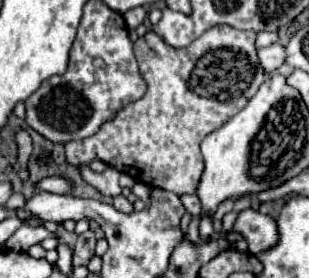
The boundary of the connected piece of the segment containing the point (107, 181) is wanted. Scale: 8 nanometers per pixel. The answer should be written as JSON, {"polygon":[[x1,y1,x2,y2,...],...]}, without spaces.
{"polygon":[[81,167,81,177,83,177,89,185,93,185,101,195,111,195,111,197,115,197,115,195,121,193,121,187,119,187,119,183,117,183,119,171,113,169,113,167,107,167,103,173,95,173,95,171,91,171,89,167]]}

